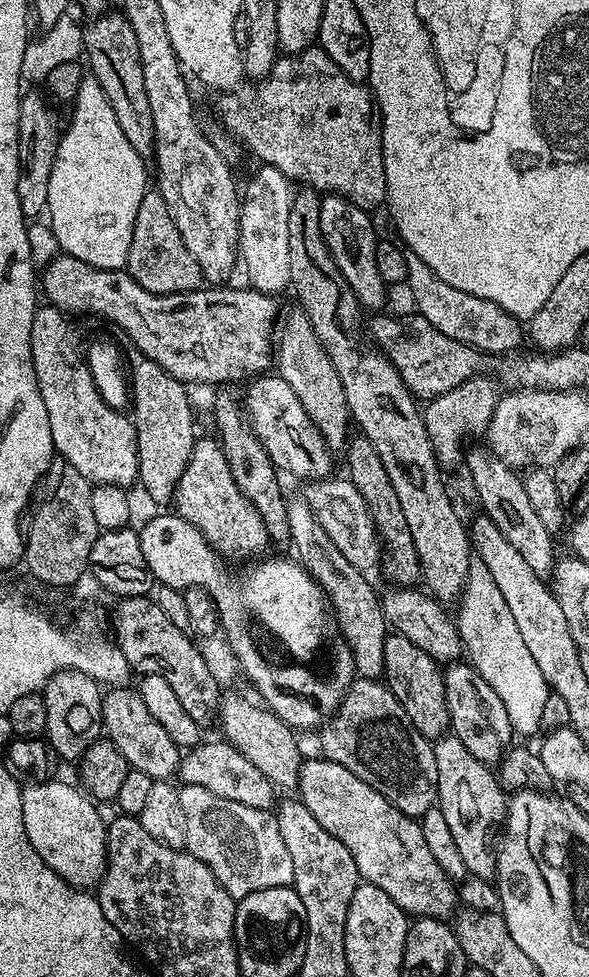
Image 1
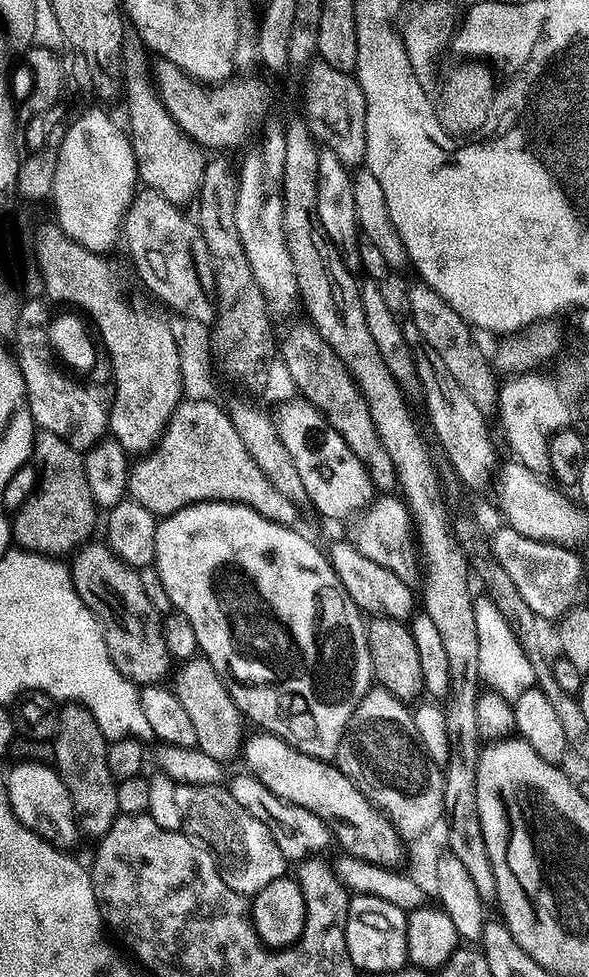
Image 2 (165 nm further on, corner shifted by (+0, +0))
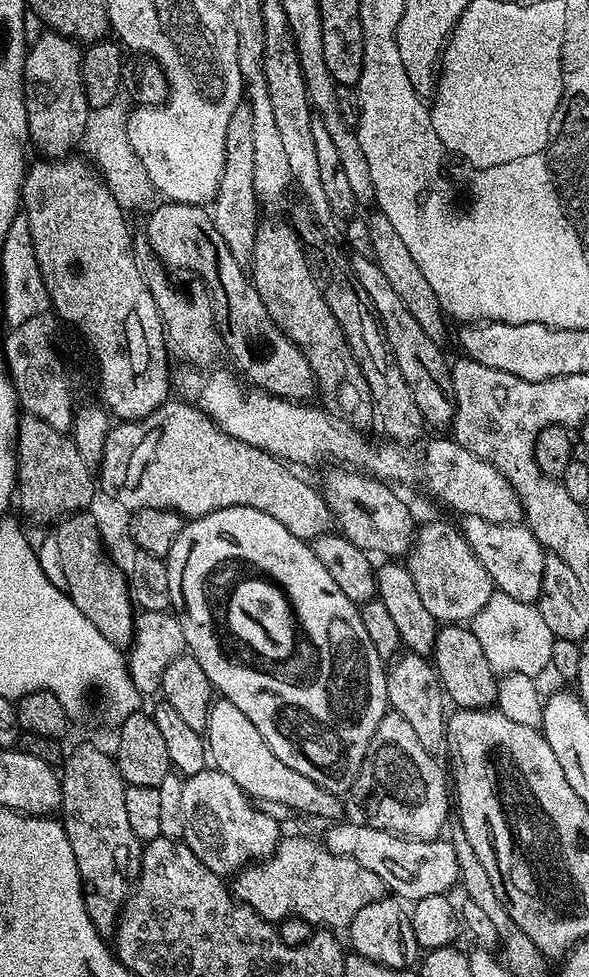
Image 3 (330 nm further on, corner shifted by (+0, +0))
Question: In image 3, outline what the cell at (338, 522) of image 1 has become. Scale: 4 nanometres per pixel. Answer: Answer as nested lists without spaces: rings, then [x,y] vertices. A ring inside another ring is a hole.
[[[436,520],[419,529],[418,539],[406,557],[406,567],[426,610],[434,614],[441,624],[459,624],[470,622],[490,602],[494,585],[491,574],[475,556],[475,550],[468,545],[462,531]]]

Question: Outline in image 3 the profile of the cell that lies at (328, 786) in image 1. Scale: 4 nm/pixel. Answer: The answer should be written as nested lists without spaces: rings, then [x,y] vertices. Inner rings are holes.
[[[223,698],[212,701],[212,709],[208,712],[208,722],[204,727],[206,747],[211,763],[226,778],[230,778],[252,800],[266,798],[267,801],[282,802],[290,806],[296,814],[301,816],[317,816],[323,822],[336,822],[341,819],[341,797],[335,792],[328,792],[318,782],[310,782],[306,774],[298,774],[298,770],[290,770],[270,746],[258,734],[254,722],[234,706],[234,702]]]

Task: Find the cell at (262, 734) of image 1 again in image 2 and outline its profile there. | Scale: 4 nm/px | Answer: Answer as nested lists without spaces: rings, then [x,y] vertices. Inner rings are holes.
[[[203,658],[183,661],[179,668],[175,673],[177,676],[174,691],[178,702],[182,702],[182,707],[186,709],[190,723],[194,726],[194,735],[198,738],[196,747],[221,762],[228,762],[235,756],[237,759],[246,740],[246,733],[244,734],[246,721],[240,715],[234,698],[230,698],[224,677],[220,676],[218,670],[214,670],[214,666],[210,666],[210,662]]]

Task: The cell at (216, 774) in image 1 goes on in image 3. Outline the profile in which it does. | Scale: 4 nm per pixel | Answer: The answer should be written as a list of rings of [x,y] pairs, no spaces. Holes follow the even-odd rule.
[[[332,822],[322,835],[322,843],[330,854],[338,854],[358,862],[358,866],[366,866],[366,870],[371,870],[373,874],[378,874],[382,878],[385,889],[393,897],[404,902],[415,902],[422,898],[431,896],[442,896],[451,893],[451,888],[457,887],[460,879],[458,857],[451,839],[437,838],[435,840],[411,840],[405,836],[396,836],[393,832],[378,830],[374,826],[357,822],[357,824],[344,824],[345,822]]]

